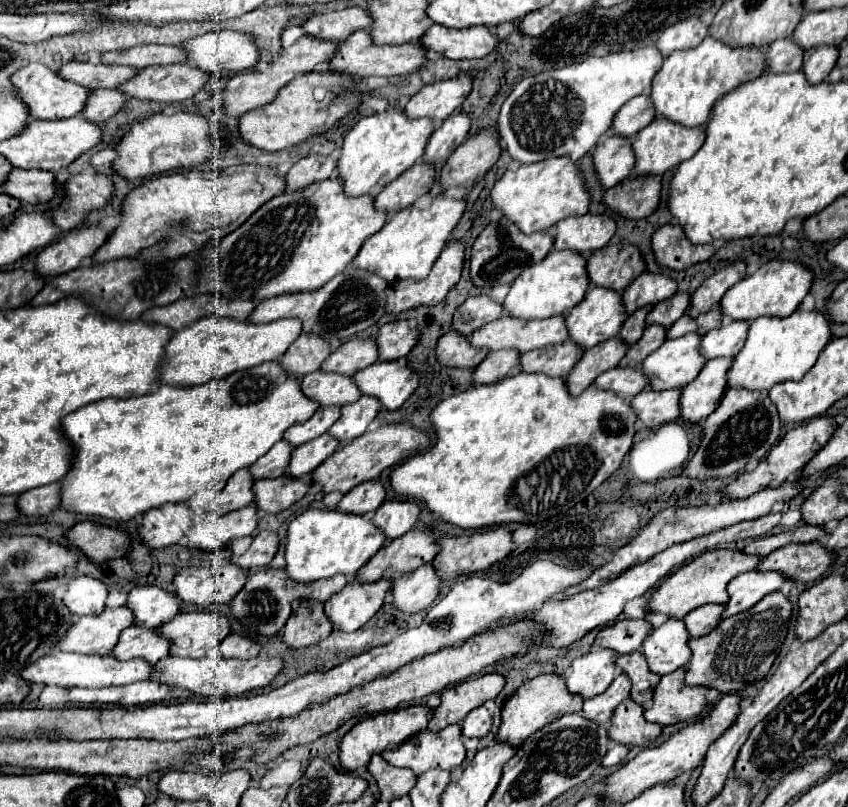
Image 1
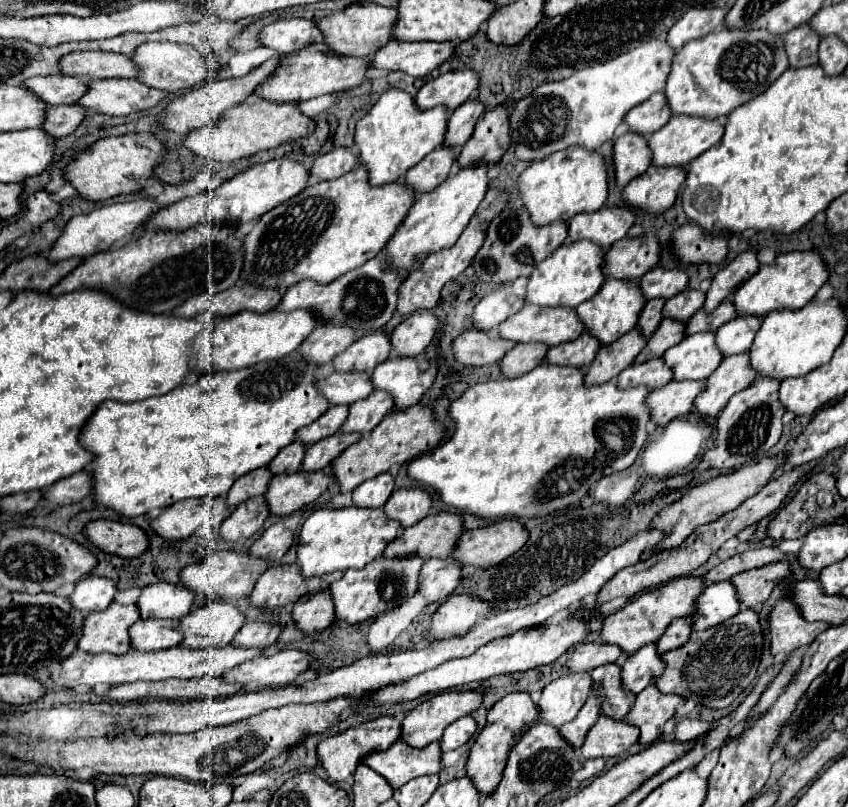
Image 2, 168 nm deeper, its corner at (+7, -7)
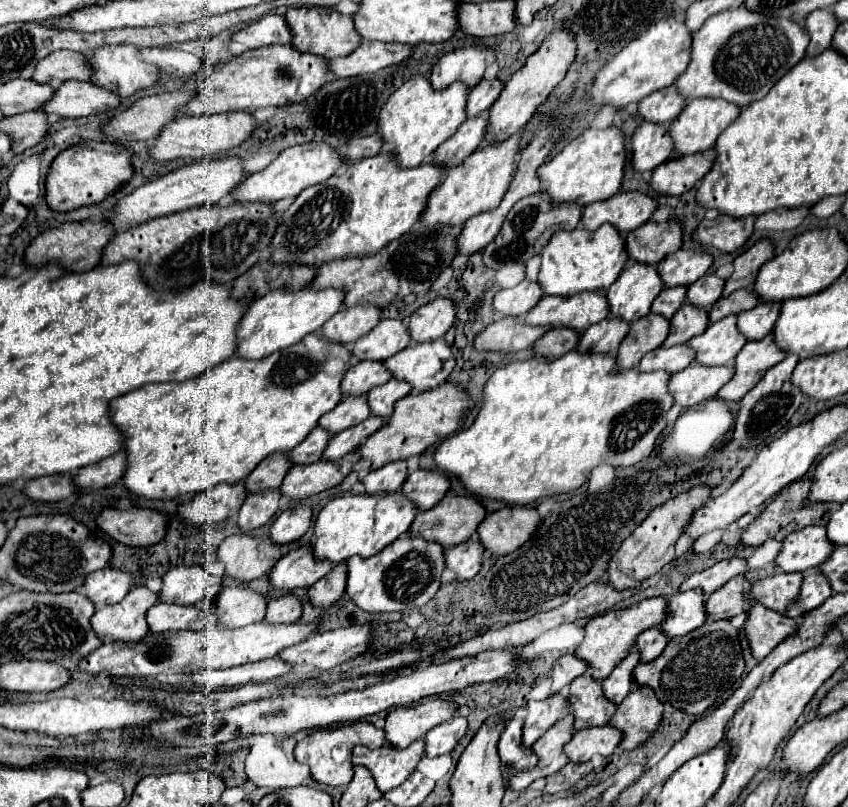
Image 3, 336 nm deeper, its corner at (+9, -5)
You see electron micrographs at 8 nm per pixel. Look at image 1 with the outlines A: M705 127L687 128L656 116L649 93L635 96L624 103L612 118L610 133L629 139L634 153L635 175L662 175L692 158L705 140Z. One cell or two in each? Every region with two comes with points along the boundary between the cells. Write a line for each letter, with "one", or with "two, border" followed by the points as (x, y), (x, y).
A: two, border (657, 117), (654, 117), (629, 139)

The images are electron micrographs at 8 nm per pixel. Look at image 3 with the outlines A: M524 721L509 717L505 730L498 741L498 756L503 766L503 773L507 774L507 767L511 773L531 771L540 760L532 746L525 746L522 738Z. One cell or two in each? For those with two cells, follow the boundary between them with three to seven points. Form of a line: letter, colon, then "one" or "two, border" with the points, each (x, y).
A: one

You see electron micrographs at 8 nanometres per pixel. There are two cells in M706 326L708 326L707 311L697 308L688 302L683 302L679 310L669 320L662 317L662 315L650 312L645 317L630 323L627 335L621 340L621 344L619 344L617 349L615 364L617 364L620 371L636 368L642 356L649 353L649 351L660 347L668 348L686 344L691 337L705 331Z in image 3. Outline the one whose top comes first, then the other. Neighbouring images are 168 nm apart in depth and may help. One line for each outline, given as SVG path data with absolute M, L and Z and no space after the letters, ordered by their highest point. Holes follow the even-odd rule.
M683 302L679 310L669 319L670 329L660 347L686 344L691 337L699 335L708 326L707 311Z
M650 312L645 317L632 321L617 349L615 364L618 370L636 368L643 355L660 348L669 329L669 320L656 313Z

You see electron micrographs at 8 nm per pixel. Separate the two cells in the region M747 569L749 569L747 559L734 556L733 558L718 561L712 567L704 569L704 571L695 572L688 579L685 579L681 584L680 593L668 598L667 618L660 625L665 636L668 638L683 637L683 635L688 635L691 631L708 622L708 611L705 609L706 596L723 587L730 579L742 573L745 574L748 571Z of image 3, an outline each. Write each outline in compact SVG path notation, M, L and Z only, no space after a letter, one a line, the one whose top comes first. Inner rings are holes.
M736 557L724 559L712 565L704 571L695 572L681 584L680 592L689 591L692 589L702 590L705 594L713 593L733 579L745 574L749 569L746 558Z
M692 589L668 598L667 618L660 625L668 638L683 637L708 622L707 594Z

